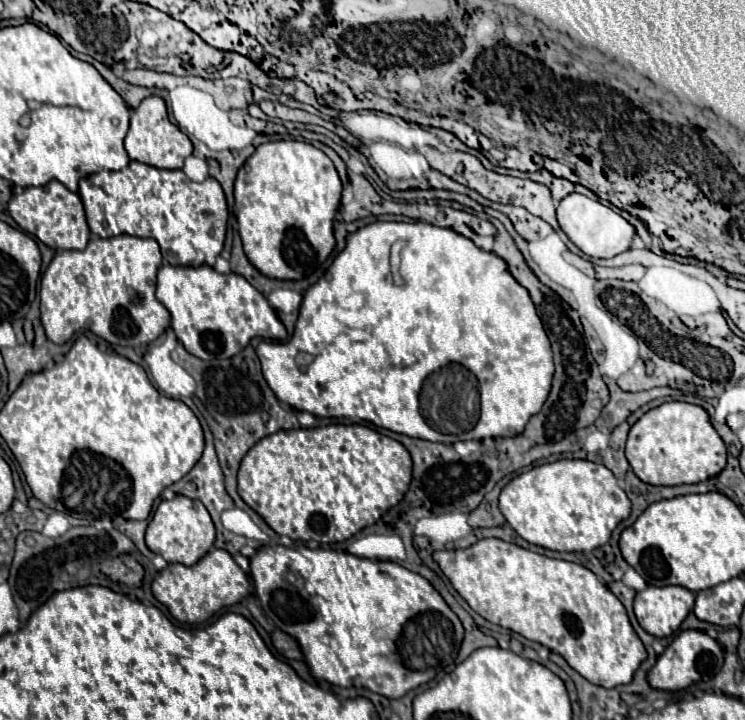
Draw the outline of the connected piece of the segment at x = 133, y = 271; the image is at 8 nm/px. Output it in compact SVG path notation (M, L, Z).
M117 235L109 239L91 237L83 251L57 251L51 265L41 277L41 323L49 341L63 345L79 331L91 331L111 345L139 347L155 341L169 325L169 311L155 297L157 271L163 265L163 257L155 239L139 239L131 235Z

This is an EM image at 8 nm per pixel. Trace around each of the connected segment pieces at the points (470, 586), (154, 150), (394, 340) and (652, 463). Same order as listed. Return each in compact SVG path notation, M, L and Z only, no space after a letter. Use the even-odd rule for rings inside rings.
M483 539L461 551L437 551L433 553L433 559L475 613L495 625L523 635L529 641L541 643L549 651L555 651L569 663L569 667L573 667L593 685L613 689L631 683L635 669L647 657L645 647L631 627L621 601L607 589L607 585L603 585L589 569L581 565L549 559L501 539Z
M147 97L131 113L131 127L125 137L125 149L129 159L157 167L157 169L183 169L183 161L193 153L191 139L181 133L167 117L165 101L159 97Z
M377 221L377 223L371 223L351 233L347 239L347 247L335 257L331 265L331 277L317 281L313 287L307 289L291 341L277 343L277 345L261 341L257 345L257 357L261 359L261 369L263 369L265 381L269 383L271 391L279 397L279 401L287 403L289 407L297 411L307 411L315 417L351 419L353 423L359 419L359 421L367 421L377 427L383 427L383 429L389 429L389 431L395 431L395 433L401 433L413 439L425 439L425 441L441 442L445 445L453 445L457 441L469 441L469 439L481 441L487 437L521 435L527 421L535 413L539 413L539 409L543 407L543 401L547 401L547 393L551 391L551 377L555 371L553 357L551 357L551 343L535 311L535 305L529 293L511 277L505 261L499 259L495 253L487 253L479 249L471 239L455 233L453 229L441 229L429 223L421 223L421 221L417 223L395 223L395 221L381 223ZM395 241L407 241L407 245L401 249L401 277L405 279L403 287L393 285L391 269L389 269L389 249Z
M671 401L647 411L629 431L627 461L633 473L649 485L673 487L693 485L709 477L719 475L727 465L725 443L709 423L709 415L703 407Z

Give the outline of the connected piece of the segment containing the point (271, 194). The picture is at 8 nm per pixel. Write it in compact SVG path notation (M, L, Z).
M303 141L259 145L235 179L233 213L251 265L269 279L301 281L335 249L333 223L341 203L341 179L331 159Z

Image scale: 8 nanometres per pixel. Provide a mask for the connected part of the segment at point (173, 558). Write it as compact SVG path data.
M177 495L173 501L161 501L153 519L149 521L147 533L145 533L147 547L161 555L167 563L181 563L181 565L195 565L209 549L213 549L215 543L215 525L211 521L211 515L199 501Z

